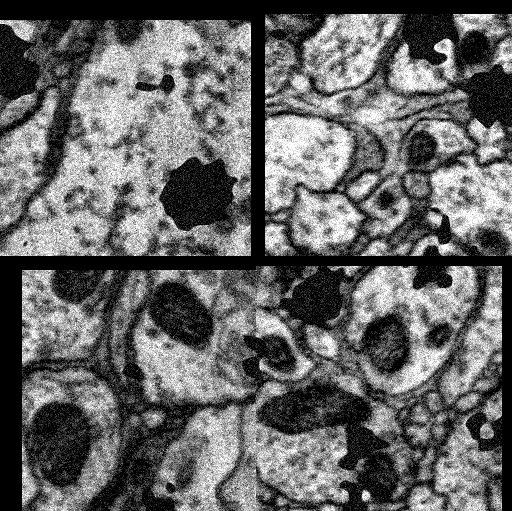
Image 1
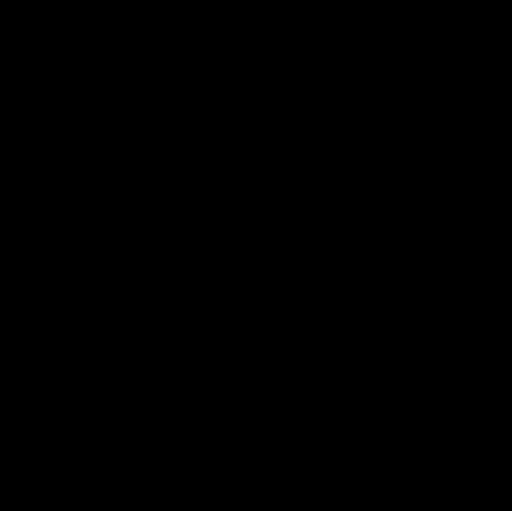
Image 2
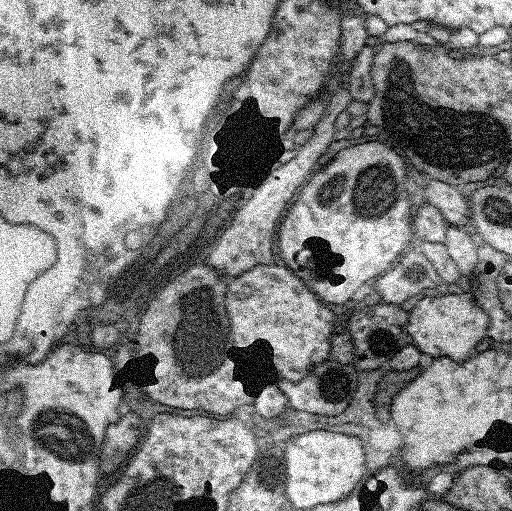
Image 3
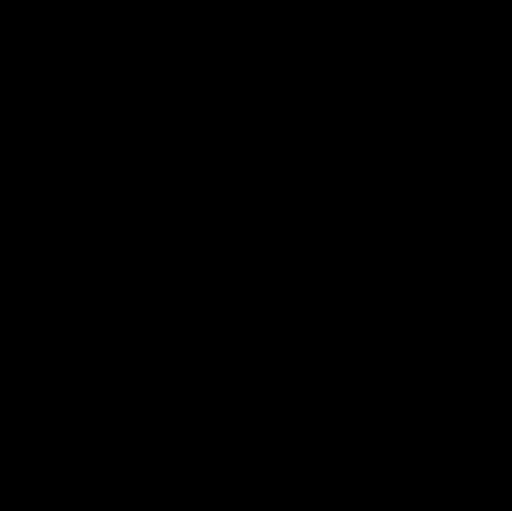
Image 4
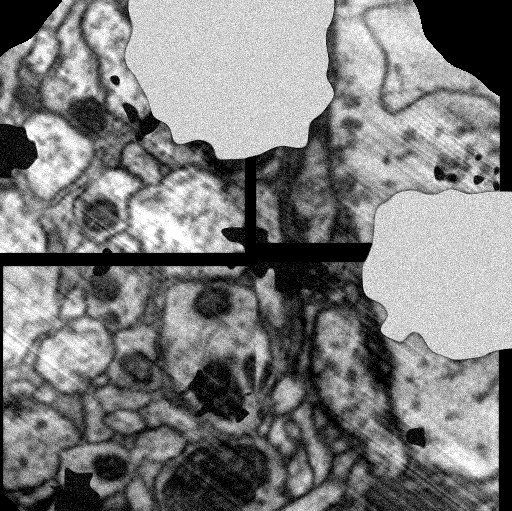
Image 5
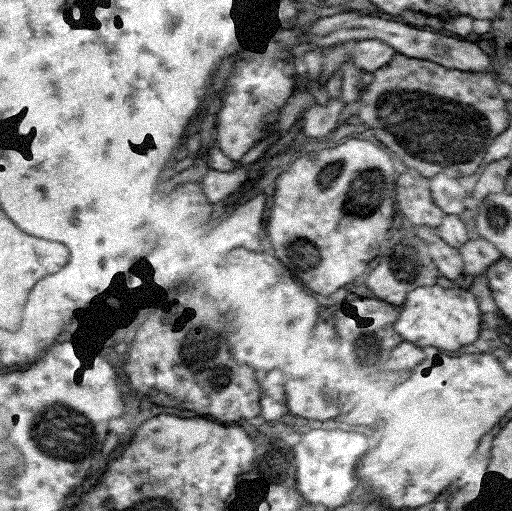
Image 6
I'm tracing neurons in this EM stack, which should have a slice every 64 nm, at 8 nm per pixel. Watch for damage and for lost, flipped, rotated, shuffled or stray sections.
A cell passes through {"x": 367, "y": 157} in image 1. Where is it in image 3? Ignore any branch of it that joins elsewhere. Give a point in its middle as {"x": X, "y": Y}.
{"x": 392, "y": 383}

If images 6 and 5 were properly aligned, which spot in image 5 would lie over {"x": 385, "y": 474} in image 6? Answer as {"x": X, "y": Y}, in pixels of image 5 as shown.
{"x": 8, "y": 190}

